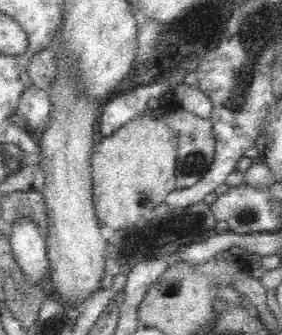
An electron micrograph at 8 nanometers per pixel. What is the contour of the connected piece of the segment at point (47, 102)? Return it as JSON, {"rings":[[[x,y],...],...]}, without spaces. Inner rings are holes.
{"rings":[[[31,84],[30,87],[22,91],[17,110],[27,119],[28,125],[26,128],[29,131],[29,135],[36,142],[41,138],[42,132],[49,122],[52,109],[52,98],[50,91],[47,89]]]}

